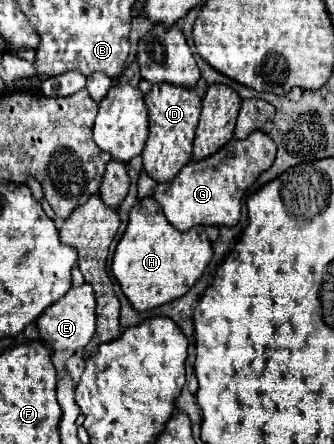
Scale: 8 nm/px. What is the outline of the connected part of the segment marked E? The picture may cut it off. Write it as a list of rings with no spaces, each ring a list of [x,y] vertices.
[[[82,284],[78,288],[70,288],[66,296],[56,300],[42,316],[36,320],[40,340],[52,348],[52,350],[82,350],[90,338],[94,336],[94,326],[96,326],[96,300],[94,300],[94,290],[90,284]]]

